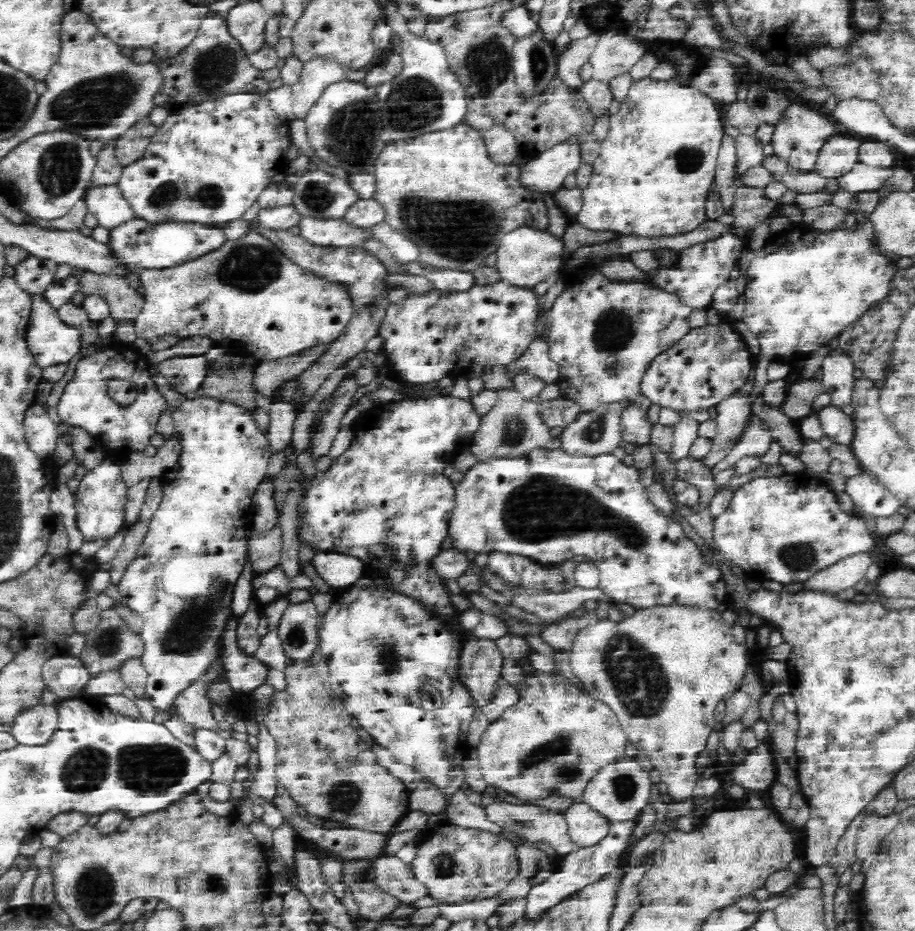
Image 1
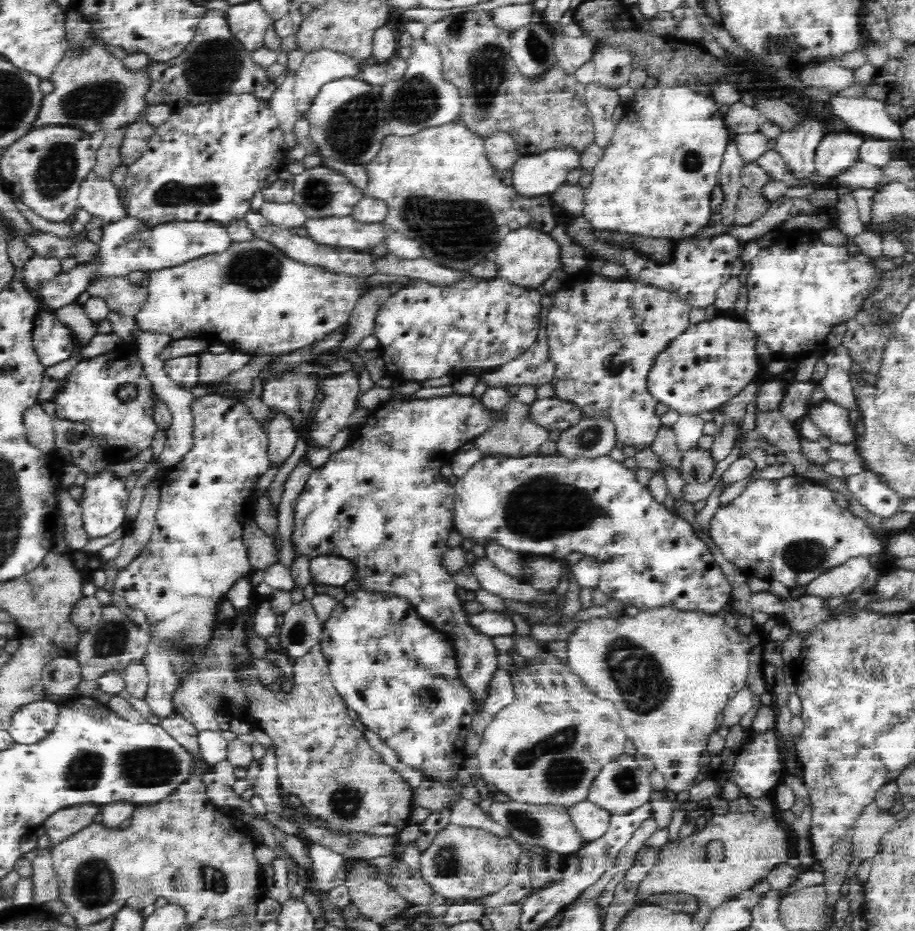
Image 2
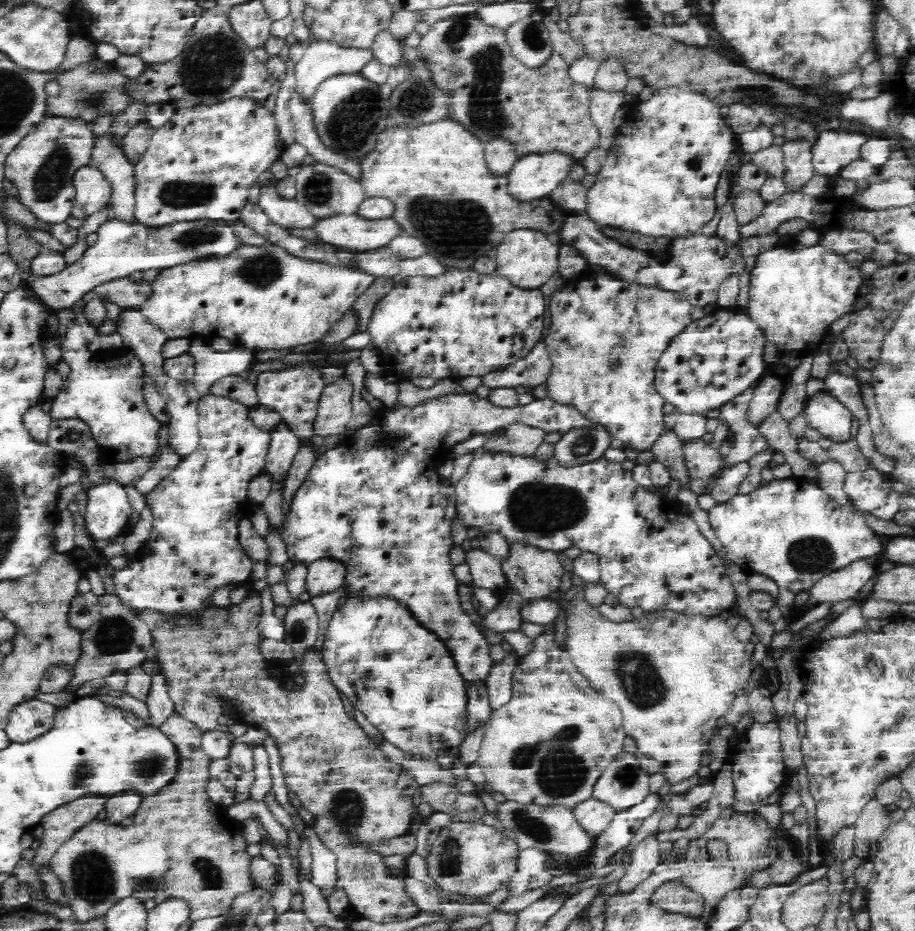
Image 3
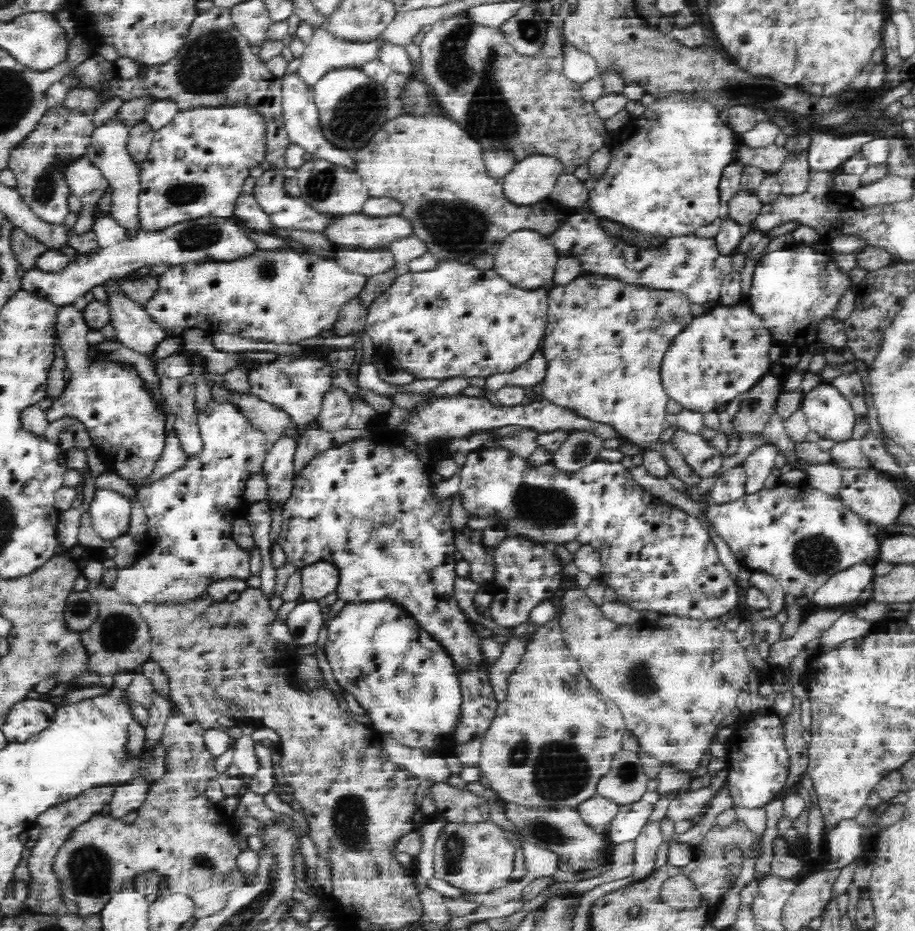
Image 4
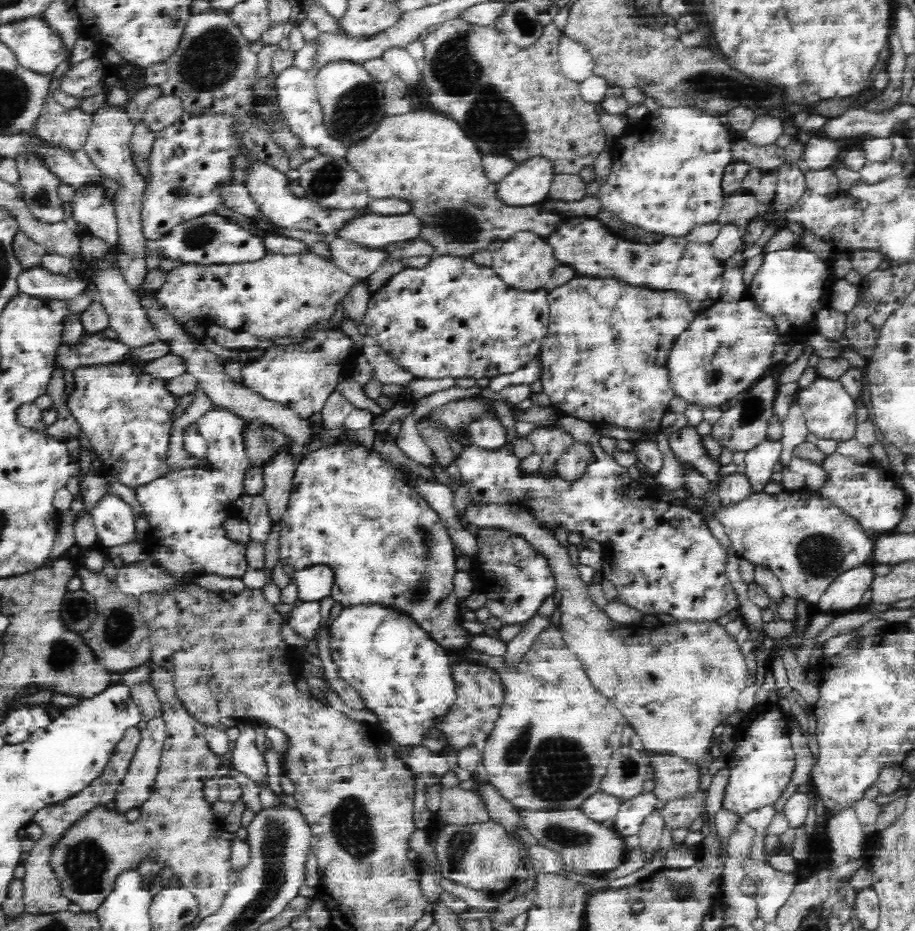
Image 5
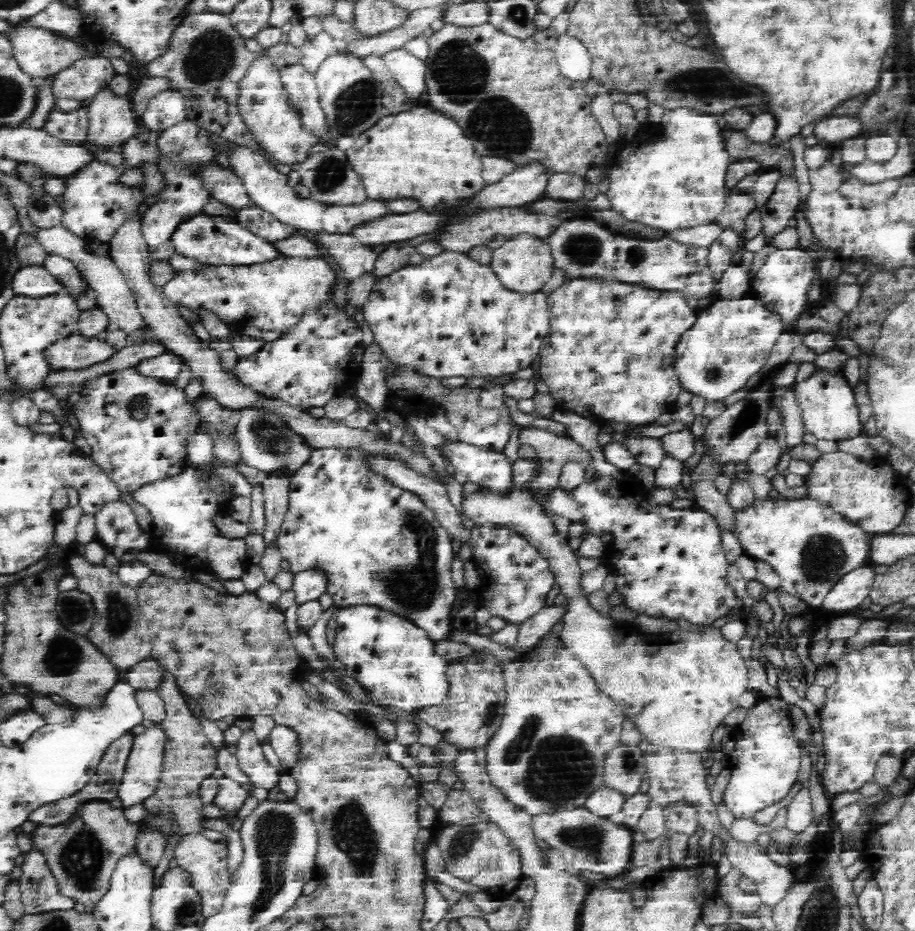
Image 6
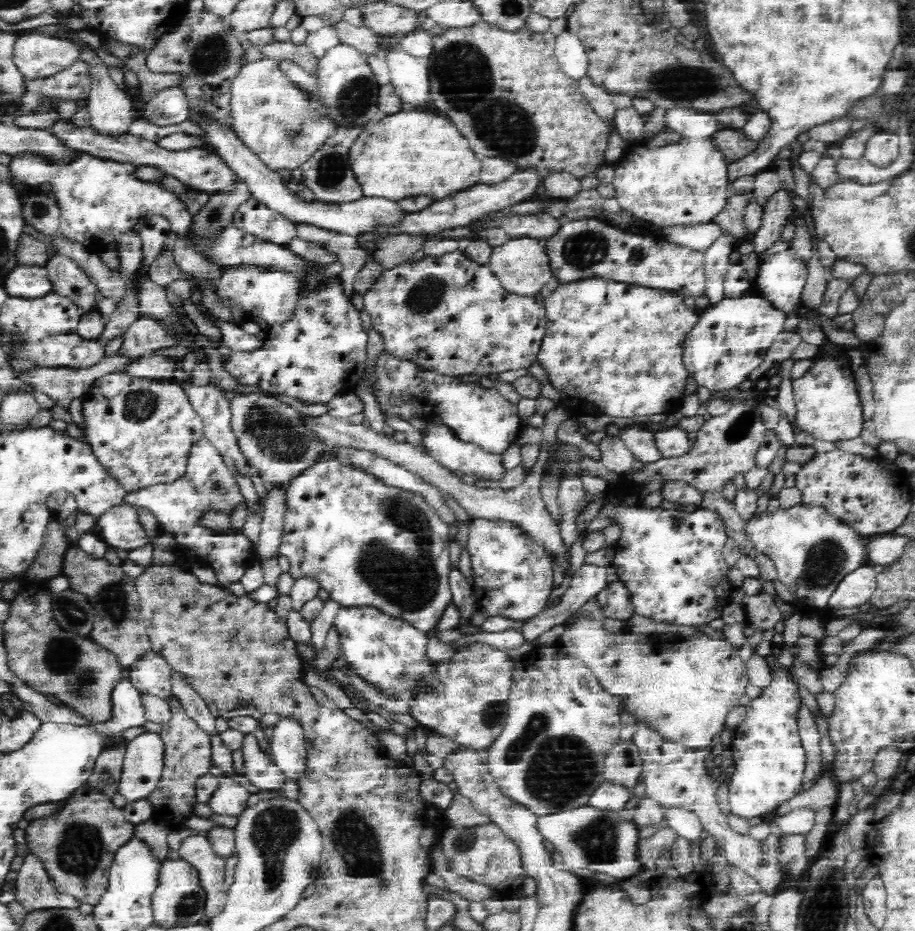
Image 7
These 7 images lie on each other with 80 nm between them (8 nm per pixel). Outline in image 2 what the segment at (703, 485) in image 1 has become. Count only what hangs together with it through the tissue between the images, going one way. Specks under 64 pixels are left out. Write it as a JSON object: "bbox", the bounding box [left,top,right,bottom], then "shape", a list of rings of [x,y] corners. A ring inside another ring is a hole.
{"bbox":[678,448,716,484],"shape":[[[690,448],[682,455],[678,473],[686,484],[706,484],[712,480],[715,465],[716,462],[711,461],[709,450]]]}

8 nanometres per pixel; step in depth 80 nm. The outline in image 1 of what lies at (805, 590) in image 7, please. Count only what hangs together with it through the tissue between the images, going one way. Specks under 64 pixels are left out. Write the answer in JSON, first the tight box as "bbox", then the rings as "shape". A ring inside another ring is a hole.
{"bbox":[713,470,874,585],"shape":[[[805,470],[798,473],[784,473],[778,478],[756,478],[756,480],[746,482],[746,484],[742,484],[740,488],[736,489],[724,514],[720,514],[719,518],[713,521],[714,544],[723,558],[742,568],[747,578],[761,581],[772,580],[772,582],[780,582],[783,585],[802,582],[804,579],[810,578],[817,570],[822,570],[841,558],[861,552],[868,553],[874,548],[874,540],[872,540],[871,534],[866,529],[865,521],[854,514],[844,512],[840,508],[840,499],[841,497],[833,492],[824,480],[821,480],[818,476],[807,474]]]}

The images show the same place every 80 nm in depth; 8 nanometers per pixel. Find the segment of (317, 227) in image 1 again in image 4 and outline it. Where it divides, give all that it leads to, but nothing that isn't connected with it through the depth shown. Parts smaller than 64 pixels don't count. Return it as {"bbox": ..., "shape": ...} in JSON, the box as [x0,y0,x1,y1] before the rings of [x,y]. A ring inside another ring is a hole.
{"bbox":[322,214,411,250],"shape":[[[360,214],[334,217],[322,230],[333,246],[378,250],[388,248],[394,240],[411,234],[410,221],[392,215],[370,218]]]}

